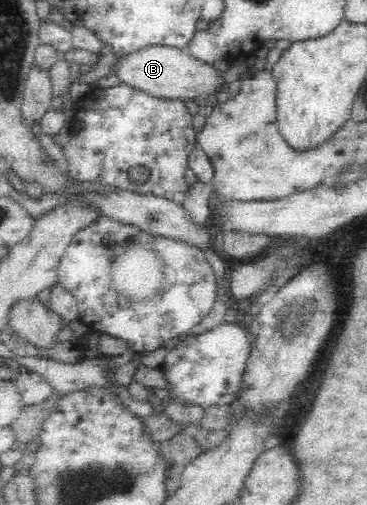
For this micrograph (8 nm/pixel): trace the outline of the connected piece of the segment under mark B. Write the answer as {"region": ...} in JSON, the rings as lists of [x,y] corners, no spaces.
{"region":[[[154,45],[143,48],[129,55],[125,55],[115,69],[119,83],[131,84],[149,95],[159,96],[163,99],[194,99],[198,95],[207,97],[219,93],[226,87],[225,72],[215,69],[209,64],[189,54],[184,48],[166,45]]]}

